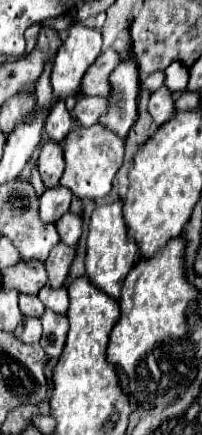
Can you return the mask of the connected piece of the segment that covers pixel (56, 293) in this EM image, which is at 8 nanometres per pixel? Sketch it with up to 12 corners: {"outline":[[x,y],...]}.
{"outline":[[66,287],[40,289],[38,299],[46,309],[66,315],[70,307]]}

